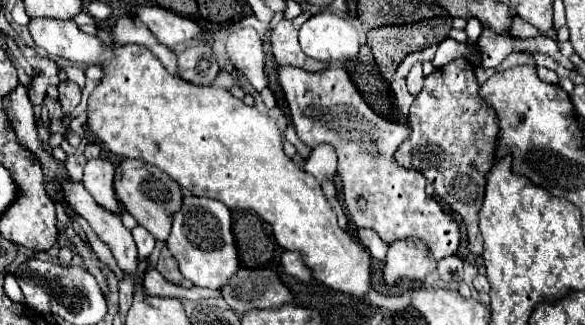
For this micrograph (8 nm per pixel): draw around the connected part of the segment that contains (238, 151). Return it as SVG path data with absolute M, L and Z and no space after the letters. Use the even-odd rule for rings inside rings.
M31 19L29 23L29 33L33 37L33 41L43 49L47 51L49 55L53 57L65 57L73 63L85 63L85 65L97 65L103 69L103 79L99 81L99 85L95 87L95 91L91 93L89 97L89 105L87 105L87 127L89 131L93 133L93 137L111 153L123 157L123 159L141 159L145 163L151 163L155 167L159 167L161 171L165 171L171 179L175 179L183 189L191 191L193 195L199 195L199 197L211 197L211 199L217 199L221 203L225 203L229 209L253 209L255 213L259 213L261 219L265 219L267 223L273 225L273 235L277 239L277 243L289 251L301 251L303 253L303 259L305 263L311 267L313 271L313 277L317 281L321 281L323 285L331 287L331 289L339 289L339 291L345 291L349 295L355 295L357 299L361 299L369 289L371 289L371 271L369 271L369 255L367 251L357 243L353 241L351 235L347 235L347 231L339 229L337 225L337 215L335 211L331 209L331 205L327 203L323 191L321 191L321 185L311 177L307 175L303 169L295 167L295 163L283 153L283 135L281 131L277 129L277 125L263 113L259 113L255 107L249 107L245 105L241 99L233 97L229 91L225 89L217 89L217 87L195 87L193 83L185 83L185 79L179 79L175 75L169 75L167 69L163 67L163 63L145 47L145 45L119 45L119 43L103 43L99 37L95 35L87 35L83 33L73 21L59 21L59 19Z

